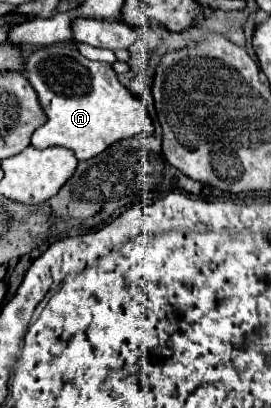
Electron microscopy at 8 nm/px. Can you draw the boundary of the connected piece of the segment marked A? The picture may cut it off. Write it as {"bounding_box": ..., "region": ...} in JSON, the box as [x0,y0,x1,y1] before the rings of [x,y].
{"bounding_box":[24,43,154,161],"region":[[[58,43],[36,49],[26,59],[24,77],[36,89],[48,117],[48,121],[32,135],[32,145],[36,149],[66,147],[74,151],[78,161],[86,161],[100,155],[116,141],[154,133],[144,103],[138,97],[132,97],[132,93],[118,81],[112,65],[86,59],[74,45]]]}

